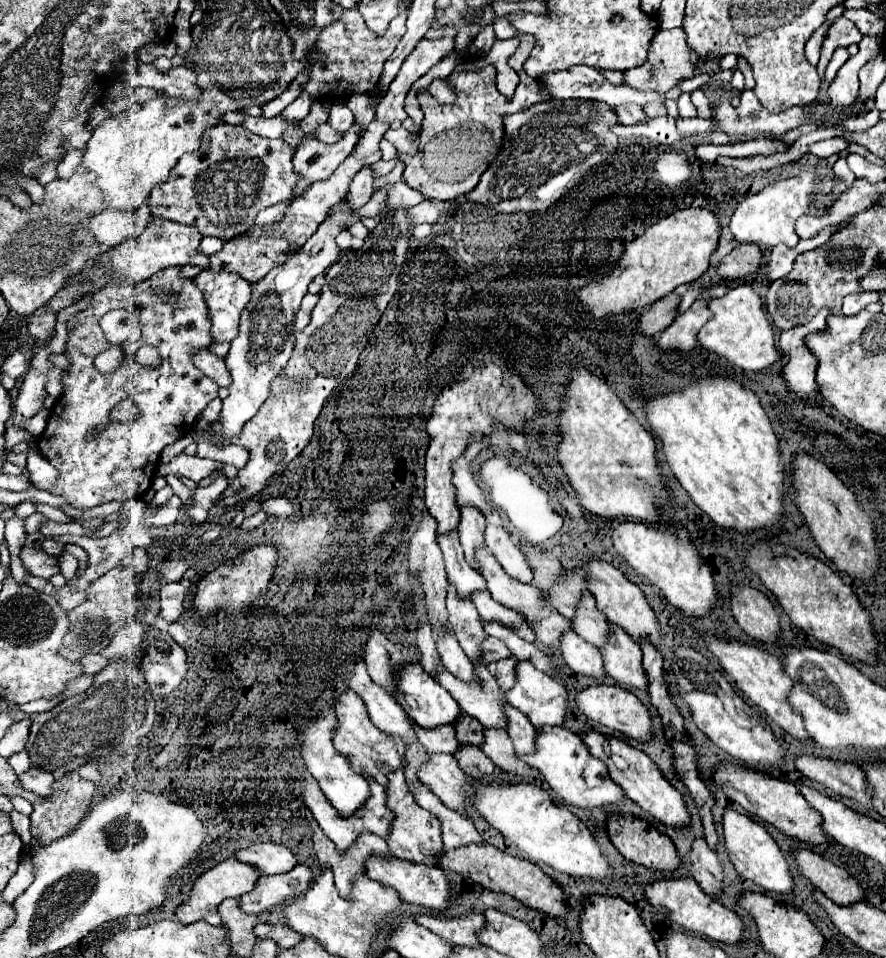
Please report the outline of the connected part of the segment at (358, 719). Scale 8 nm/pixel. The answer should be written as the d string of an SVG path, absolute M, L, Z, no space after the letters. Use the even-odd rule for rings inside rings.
M346 690L342 694L342 698L338 700L336 718L338 718L338 728L336 728L336 736L334 736L336 750L350 760L350 766L352 766L352 770L356 774L368 776L368 778L376 780L378 784L388 786L386 774L392 772L392 770L398 770L402 766L402 760L404 760L406 746L404 746L402 738L380 732L370 722L370 716L368 716L364 700L360 700L360 696L356 696L356 692L352 692L352 690ZM378 764L384 764L384 768L378 768Z

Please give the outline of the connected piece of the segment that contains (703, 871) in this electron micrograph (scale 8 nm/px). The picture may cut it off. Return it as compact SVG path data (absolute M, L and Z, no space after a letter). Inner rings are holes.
M704 838L696 840L690 850L690 860L692 860L692 876L700 884L700 888L716 896L722 890L722 864L706 844Z

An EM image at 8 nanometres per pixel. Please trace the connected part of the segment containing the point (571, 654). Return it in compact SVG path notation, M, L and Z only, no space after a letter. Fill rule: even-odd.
M568 630L564 634L560 650L562 650L564 662L570 666L572 672L594 678L594 680L608 678L600 650L588 642L584 642L580 636L576 636L576 632Z

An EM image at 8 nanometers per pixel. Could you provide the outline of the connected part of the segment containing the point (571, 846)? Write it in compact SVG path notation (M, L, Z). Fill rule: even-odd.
M486 784L474 798L476 810L504 838L514 842L530 862L548 864L558 872L590 880L612 880L612 862L600 852L594 834L566 808L552 802L548 792L534 784Z

